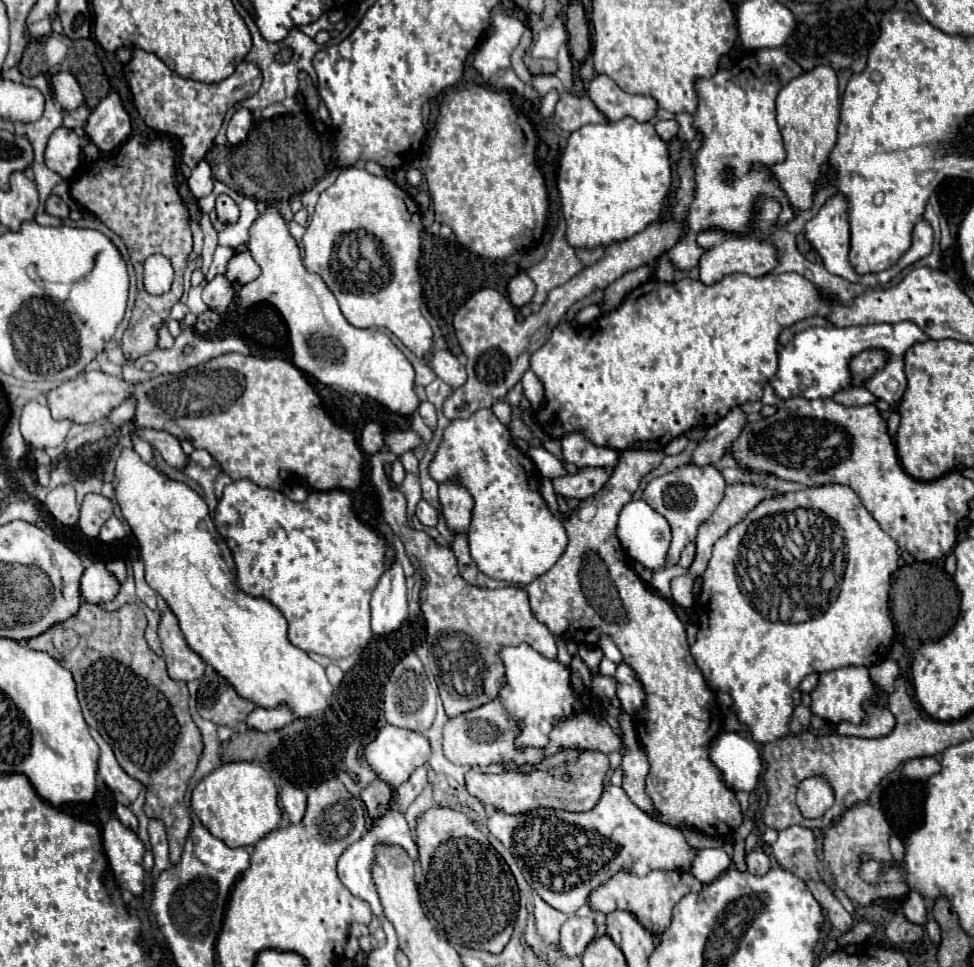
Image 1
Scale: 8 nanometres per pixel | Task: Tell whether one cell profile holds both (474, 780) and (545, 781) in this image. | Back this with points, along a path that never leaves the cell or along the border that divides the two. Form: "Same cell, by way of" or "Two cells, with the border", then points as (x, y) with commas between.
Same cell, by way of (514, 788)

